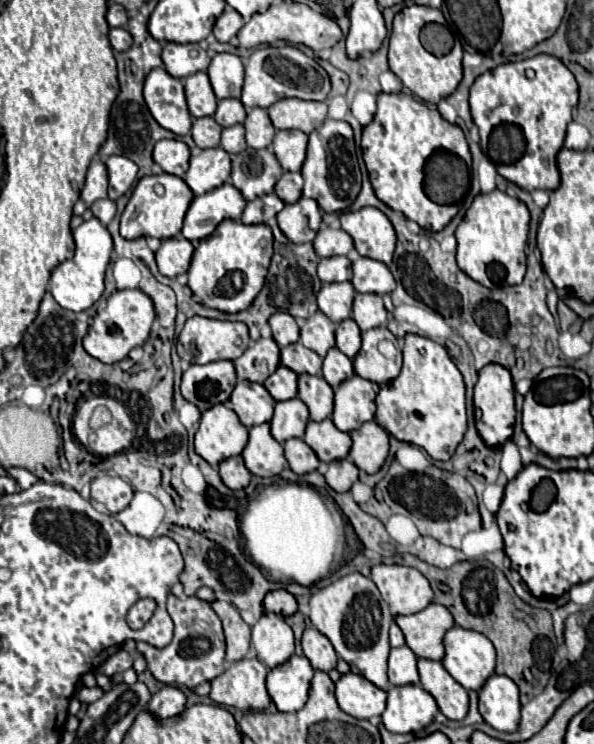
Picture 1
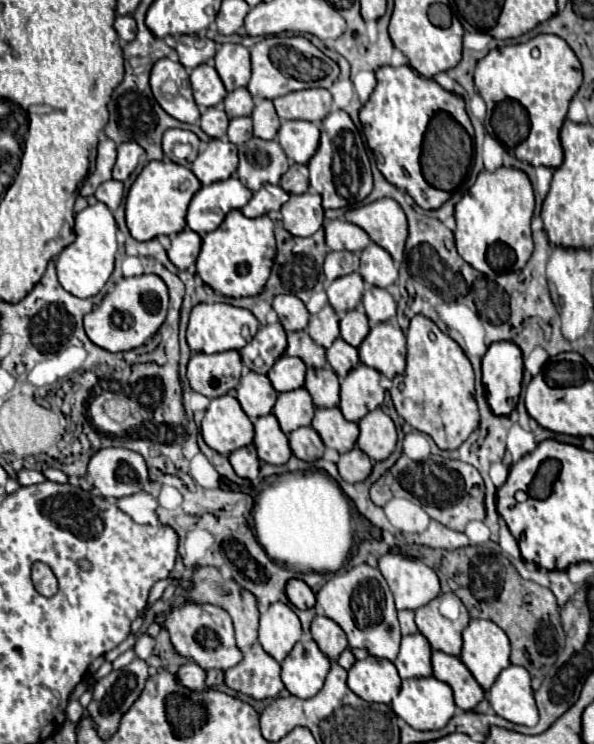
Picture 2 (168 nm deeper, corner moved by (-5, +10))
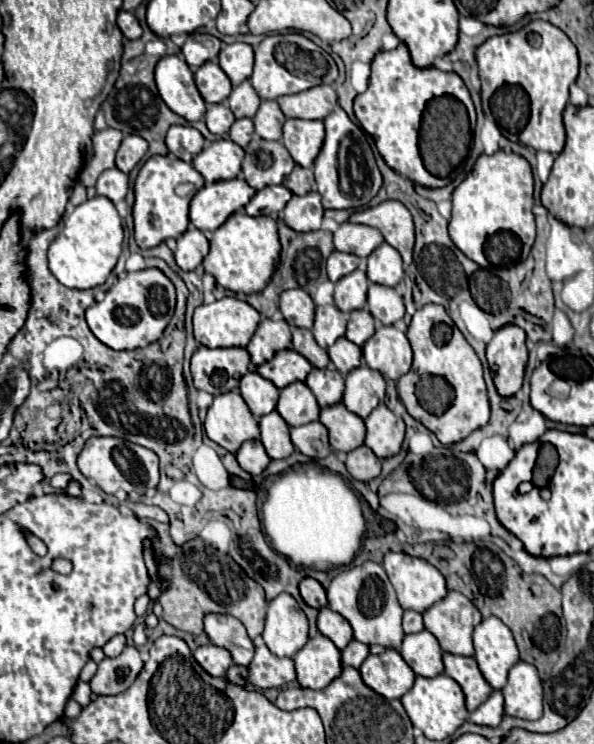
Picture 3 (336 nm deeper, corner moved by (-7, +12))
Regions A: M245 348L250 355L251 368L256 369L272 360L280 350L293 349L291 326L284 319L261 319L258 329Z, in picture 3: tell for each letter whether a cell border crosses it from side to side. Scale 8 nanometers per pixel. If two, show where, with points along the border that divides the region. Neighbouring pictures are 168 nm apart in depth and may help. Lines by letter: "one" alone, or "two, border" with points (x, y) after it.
A: one

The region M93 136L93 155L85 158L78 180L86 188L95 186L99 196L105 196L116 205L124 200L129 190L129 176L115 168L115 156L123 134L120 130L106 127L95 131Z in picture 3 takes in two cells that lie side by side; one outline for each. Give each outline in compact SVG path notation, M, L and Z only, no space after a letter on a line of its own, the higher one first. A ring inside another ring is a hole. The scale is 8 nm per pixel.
M110 127L95 131L93 136L93 155L91 158L85 158L78 179L86 188L96 187L100 174L115 168L115 156L123 140L122 132Z
M118 168L105 170L96 181L96 191L99 196L105 196L115 205L124 200L129 190L129 176Z

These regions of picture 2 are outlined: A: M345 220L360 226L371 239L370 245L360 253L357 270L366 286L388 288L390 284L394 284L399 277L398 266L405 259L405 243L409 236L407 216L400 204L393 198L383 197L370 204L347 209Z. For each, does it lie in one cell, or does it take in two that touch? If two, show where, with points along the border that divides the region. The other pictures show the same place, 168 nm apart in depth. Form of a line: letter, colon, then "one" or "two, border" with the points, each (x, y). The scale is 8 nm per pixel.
A: two, border (371, 241), (379, 245), (397, 266)

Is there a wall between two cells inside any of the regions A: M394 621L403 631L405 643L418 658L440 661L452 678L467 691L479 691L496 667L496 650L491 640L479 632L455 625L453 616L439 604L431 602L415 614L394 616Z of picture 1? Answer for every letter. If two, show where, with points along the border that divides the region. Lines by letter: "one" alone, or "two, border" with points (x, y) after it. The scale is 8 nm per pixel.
A: two, border (454, 625), (443, 635), (444, 654), (440, 660)

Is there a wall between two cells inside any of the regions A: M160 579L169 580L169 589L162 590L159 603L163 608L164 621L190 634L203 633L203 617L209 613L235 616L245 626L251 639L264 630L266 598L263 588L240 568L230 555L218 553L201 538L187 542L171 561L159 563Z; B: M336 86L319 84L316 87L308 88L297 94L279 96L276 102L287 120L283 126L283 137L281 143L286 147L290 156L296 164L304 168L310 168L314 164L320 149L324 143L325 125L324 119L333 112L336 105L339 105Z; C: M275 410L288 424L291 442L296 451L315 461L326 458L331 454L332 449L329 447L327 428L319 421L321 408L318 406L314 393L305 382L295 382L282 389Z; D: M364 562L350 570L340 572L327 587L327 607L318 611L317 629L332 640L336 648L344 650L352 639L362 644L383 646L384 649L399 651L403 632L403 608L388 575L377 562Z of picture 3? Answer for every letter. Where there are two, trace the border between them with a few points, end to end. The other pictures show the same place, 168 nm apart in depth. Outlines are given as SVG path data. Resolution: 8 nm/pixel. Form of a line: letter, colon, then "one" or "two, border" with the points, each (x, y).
A: one
B: two, border (287, 119), (305, 118), (320, 119), (322, 121)
C: two, border (318, 421), (309, 421), (302, 425), (289, 427)
D: two, border (327, 607), (339, 613), (347, 621), (353, 638)

